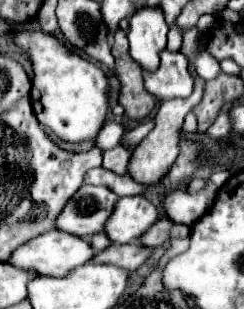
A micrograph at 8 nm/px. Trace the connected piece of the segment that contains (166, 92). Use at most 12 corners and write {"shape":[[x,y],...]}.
{"shape":[[160,51],[160,67],[144,71],[144,87],[162,101],[188,97],[194,77],[186,59]]}

